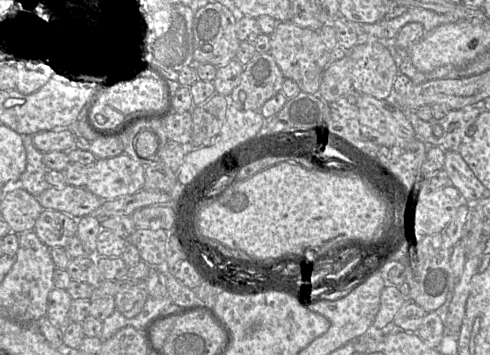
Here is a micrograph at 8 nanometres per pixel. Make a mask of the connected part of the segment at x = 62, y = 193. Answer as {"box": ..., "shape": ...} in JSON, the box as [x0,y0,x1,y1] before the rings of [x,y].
{"box":[37,185,103,219],"shape":[[[71,185],[48,187],[37,198],[43,209],[57,210],[75,219],[93,214],[103,201],[87,188]]]}

